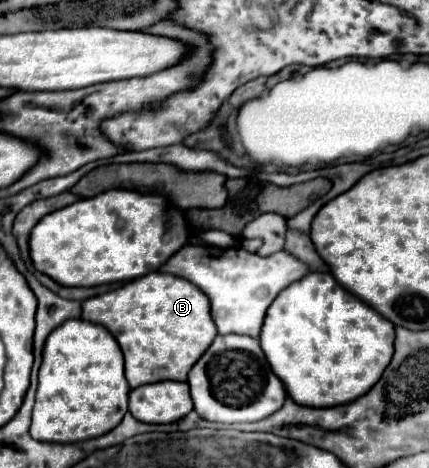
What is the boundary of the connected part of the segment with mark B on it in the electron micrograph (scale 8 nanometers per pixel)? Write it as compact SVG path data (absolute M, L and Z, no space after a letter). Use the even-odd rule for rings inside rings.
M161 271L85 299L81 317L107 327L119 341L125 355L125 377L131 387L165 379L187 381L191 365L217 335L209 297L191 281Z

